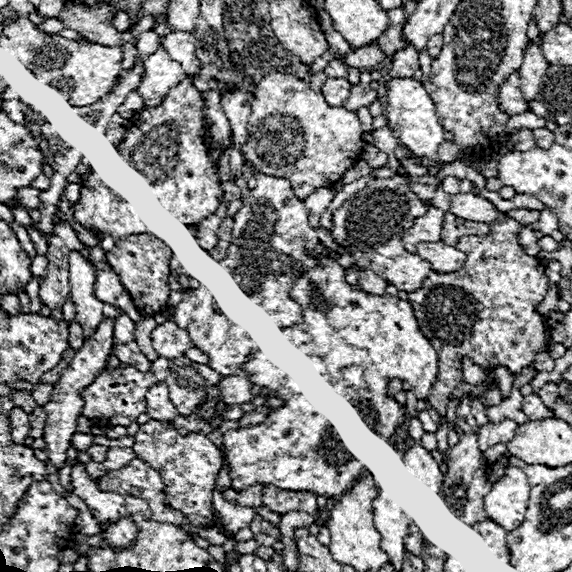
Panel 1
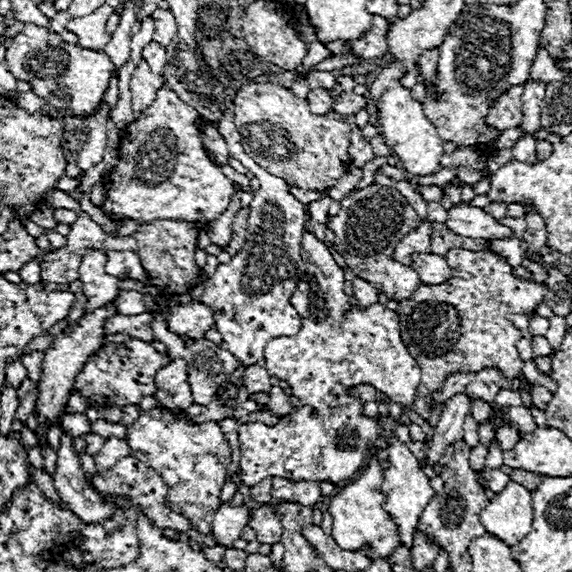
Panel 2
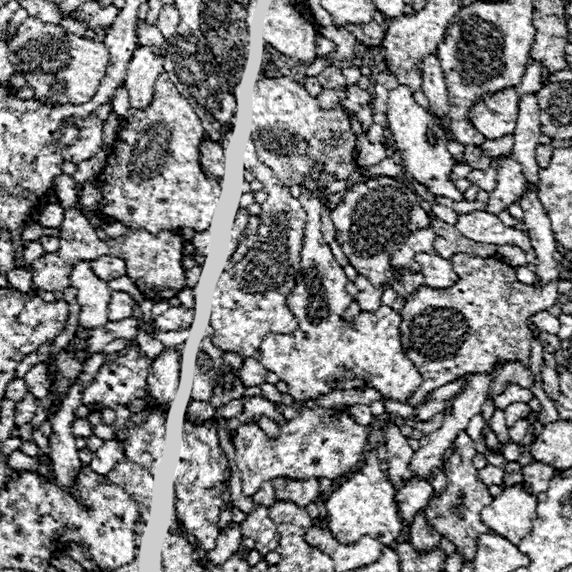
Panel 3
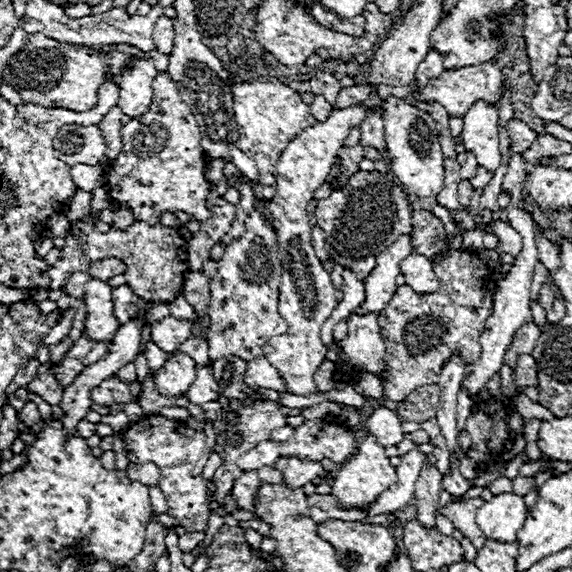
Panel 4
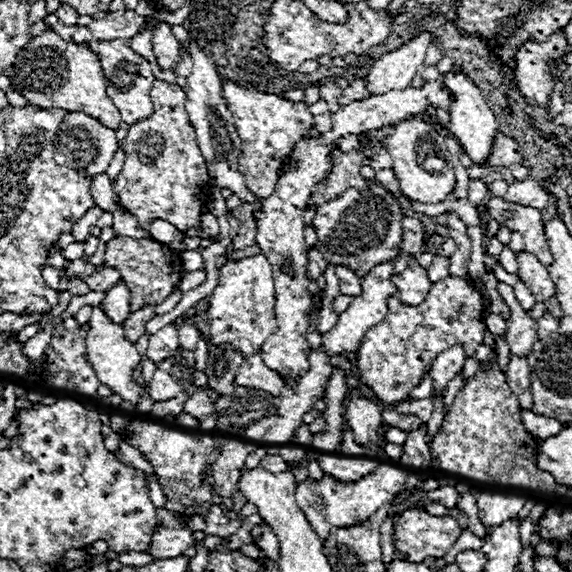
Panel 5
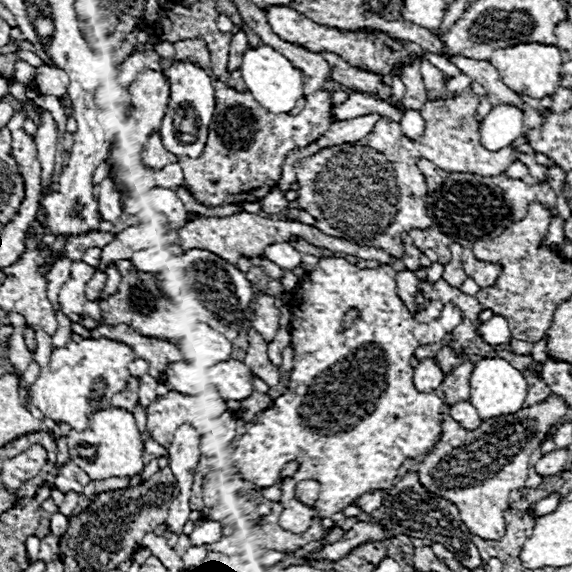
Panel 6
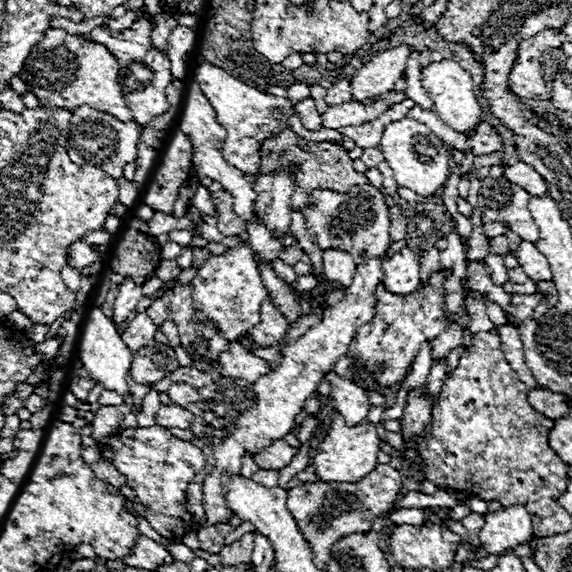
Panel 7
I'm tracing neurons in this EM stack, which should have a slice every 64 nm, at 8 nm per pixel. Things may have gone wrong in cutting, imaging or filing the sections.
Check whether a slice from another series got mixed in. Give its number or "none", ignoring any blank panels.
6

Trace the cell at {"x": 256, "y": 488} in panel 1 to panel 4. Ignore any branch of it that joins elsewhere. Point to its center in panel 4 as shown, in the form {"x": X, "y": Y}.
{"x": 269, "y": 474}

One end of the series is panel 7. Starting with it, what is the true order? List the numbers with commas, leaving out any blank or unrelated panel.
7, 5, 4, 3, 2, 1

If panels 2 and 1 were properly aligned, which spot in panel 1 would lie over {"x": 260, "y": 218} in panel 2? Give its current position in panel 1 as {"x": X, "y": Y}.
{"x": 248, "y": 223}

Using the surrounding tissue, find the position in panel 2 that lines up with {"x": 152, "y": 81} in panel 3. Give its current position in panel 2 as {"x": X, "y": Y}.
{"x": 151, "y": 88}

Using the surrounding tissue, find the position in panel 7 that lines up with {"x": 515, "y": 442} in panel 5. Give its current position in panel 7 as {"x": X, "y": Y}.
{"x": 521, "y": 423}

